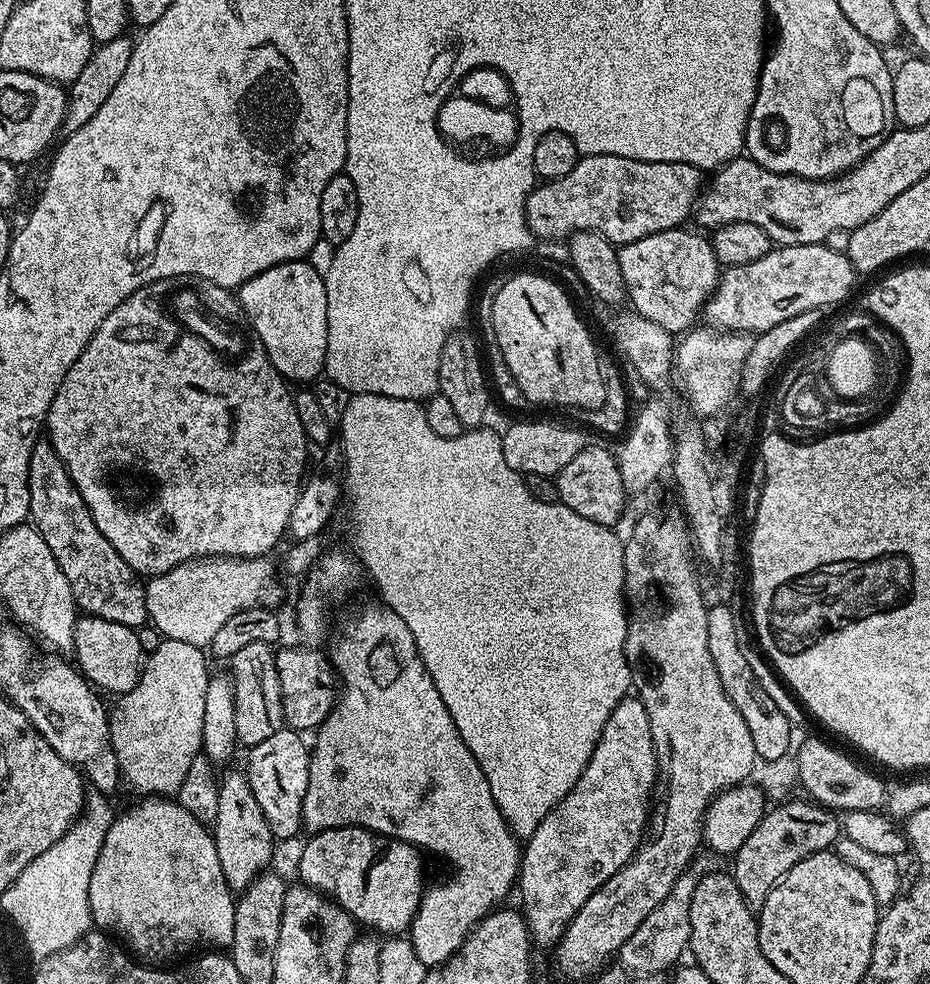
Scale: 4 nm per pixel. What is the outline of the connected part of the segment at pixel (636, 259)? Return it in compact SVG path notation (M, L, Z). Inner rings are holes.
M681 226L662 230L658 234L646 234L646 238L638 238L638 242L619 245L617 254L627 299L632 300L636 307L633 308L635 315L650 318L650 322L656 322L662 330L673 334L687 333L697 323L695 320L701 319L703 306L712 297L712 291L720 283L722 275L722 265L716 261L711 239L699 231L687 232L686 229Z

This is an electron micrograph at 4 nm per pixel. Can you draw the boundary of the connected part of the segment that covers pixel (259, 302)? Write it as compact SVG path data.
M307 259L291 260L250 278L240 285L238 295L255 339L285 380L312 380L323 373L328 341L326 286Z

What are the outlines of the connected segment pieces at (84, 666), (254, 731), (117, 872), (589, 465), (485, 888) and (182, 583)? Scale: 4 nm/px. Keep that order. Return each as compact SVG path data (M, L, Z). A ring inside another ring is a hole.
M81 615L75 624L73 644L75 663L93 687L116 696L128 693L137 684L143 668L144 653L138 641L140 634L122 623L109 622L97 616Z
M254 642L250 646L245 646L243 650L238 650L238 654L234 654L230 661L230 675L234 682L234 718L238 722L237 741L245 746L266 742L270 734L285 727L282 690L278 686L278 666L273 645Z
M144 798L141 800L144 800L141 804L136 804L133 808L126 809L121 816L119 813L113 819L111 826L108 827L106 842L102 842L102 850L98 854L98 862L94 862L94 874L90 874L90 894L88 895L90 898L90 914L92 915L93 925L97 929L119 938L144 962L172 960L175 956L180 956L183 952L190 951L191 948L200 948L196 950L227 949L234 938L234 910L236 909L236 900L234 899L233 889L229 888L226 878L222 874L222 862L218 862L218 850L216 849L216 844L212 841L211 831L209 831L204 822L199 821L198 818L190 814L190 811L184 809L175 799Z
M584 447L554 479L560 503L574 510L574 514L582 514L582 518L590 518L590 522L598 522L607 528L612 528L619 522L620 515L624 512L626 489L620 473L620 462L613 449L611 452L608 448Z
M387 606L380 608L368 608L336 641L332 644L330 659L336 670L339 683L342 687L338 692L338 699L332 708L332 713L324 719L315 733L316 745L310 748L310 782L306 786L306 798L302 802L302 828L305 833L325 832L327 828L346 828L355 826L368 828L379 836L389 836L391 840L401 840L412 845L421 853L433 852L441 856L452 867L452 873L441 884L425 887L424 894L420 898L420 905L412 918L410 929L410 941L414 953L425 964L426 968L435 968L445 964L454 953L462 946L462 942L468 937L472 927L484 919L489 912L497 906L503 905L508 896L508 891L513 891L520 875L520 858L522 855L521 841L512 835L507 822L502 818L498 810L498 802L494 802L494 794L490 794L490 786L486 782L486 774L482 774L482 766L470 754L466 742L462 742L462 734L458 734L458 726L454 726L454 718L450 718L450 710L446 710L446 702L442 702L442 694L438 694L438 686L434 686L434 678L426 670L422 658L418 654L418 646L414 646L414 634L410 634L410 626L394 614Z
M202 556L174 566L174 570L166 574L151 577L144 589L151 627L156 627L153 629L166 640L205 640L207 645L211 645L214 634L218 634L218 630L222 630L238 610L258 608L267 601L264 599L272 588L272 564L269 560L263 556Z

